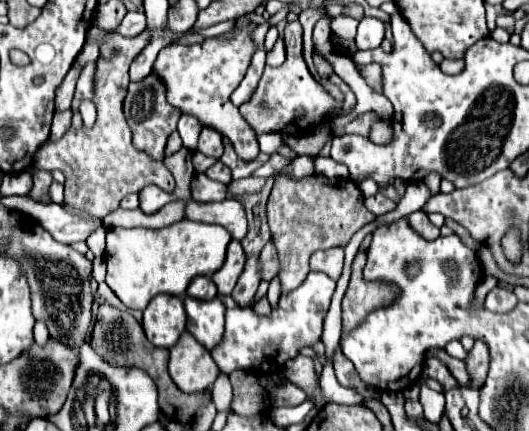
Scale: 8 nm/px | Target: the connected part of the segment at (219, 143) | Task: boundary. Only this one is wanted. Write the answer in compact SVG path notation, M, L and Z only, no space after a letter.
M203 127L203 129L201 129L201 135L199 135L197 151L201 151L201 153L207 155L207 157L219 159L219 157L223 155L223 137L221 137L221 133L215 131L215 129Z

